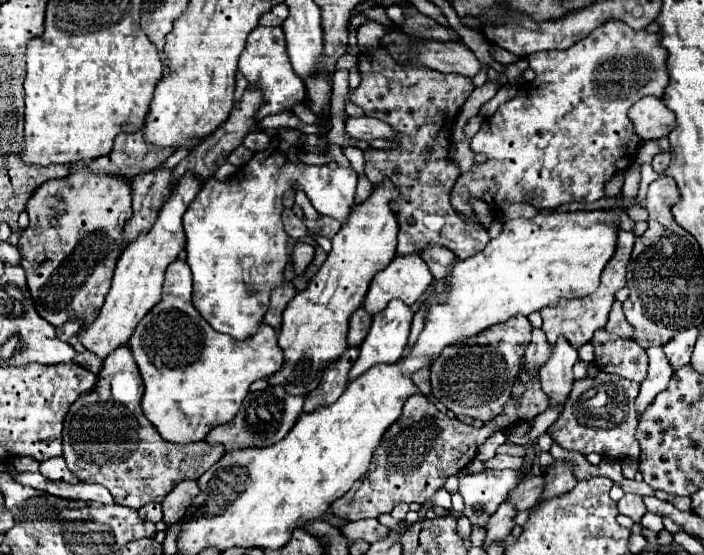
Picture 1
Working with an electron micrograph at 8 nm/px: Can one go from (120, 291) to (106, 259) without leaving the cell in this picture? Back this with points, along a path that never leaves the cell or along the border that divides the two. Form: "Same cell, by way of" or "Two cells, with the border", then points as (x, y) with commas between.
Two cells, with the border (84, 326), (90, 326), (90, 323), (93, 323), (94, 319), (99, 315), (111, 287), (117, 260), (125, 246)

